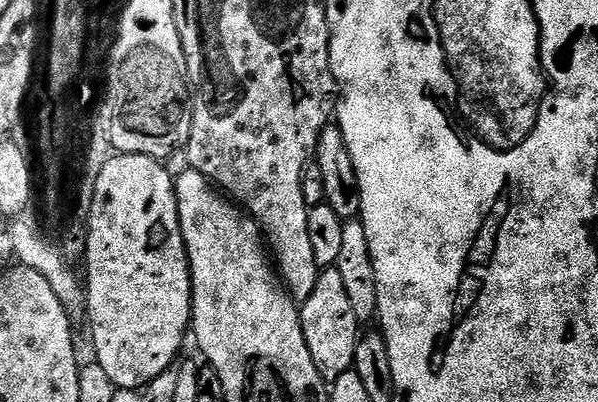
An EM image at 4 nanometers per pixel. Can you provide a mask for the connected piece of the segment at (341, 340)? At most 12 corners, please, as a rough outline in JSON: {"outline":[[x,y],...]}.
{"outline":[[338,269],[301,303],[320,376],[354,365],[360,323]]}

